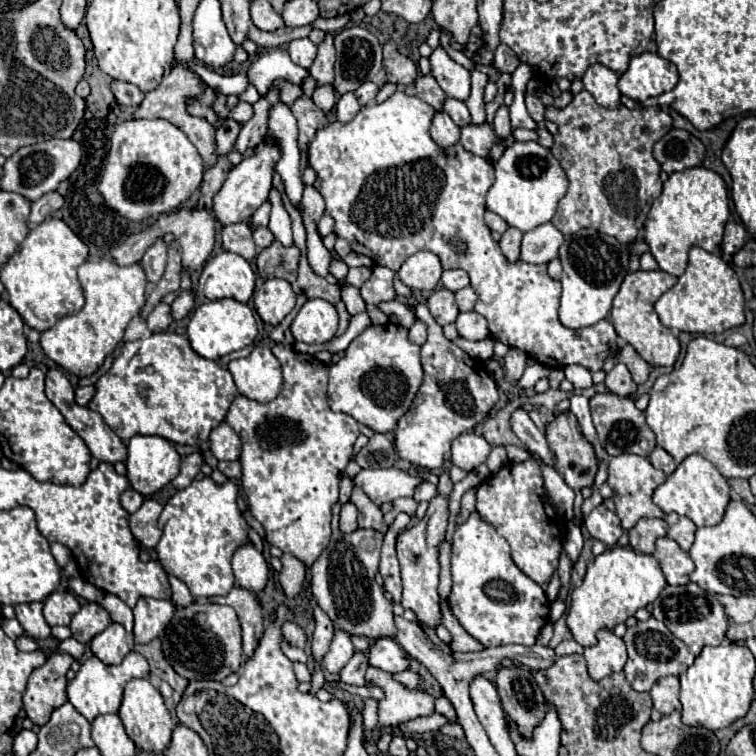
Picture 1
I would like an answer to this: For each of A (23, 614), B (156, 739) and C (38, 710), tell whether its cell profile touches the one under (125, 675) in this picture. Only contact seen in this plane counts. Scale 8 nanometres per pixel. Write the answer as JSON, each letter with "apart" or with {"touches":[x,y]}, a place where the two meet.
{"A":"apart","B":{"touches":[125,686]},"C":{"touches":[66,691]}}

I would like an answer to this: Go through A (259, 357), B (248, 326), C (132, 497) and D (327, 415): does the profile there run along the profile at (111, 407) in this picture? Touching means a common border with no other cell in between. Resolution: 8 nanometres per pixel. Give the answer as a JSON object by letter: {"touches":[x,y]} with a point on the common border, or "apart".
{"A":{"touches":[233,380]},"B":{"touches":[198,353]},"C":"apart","D":{"touches":[229,406]}}

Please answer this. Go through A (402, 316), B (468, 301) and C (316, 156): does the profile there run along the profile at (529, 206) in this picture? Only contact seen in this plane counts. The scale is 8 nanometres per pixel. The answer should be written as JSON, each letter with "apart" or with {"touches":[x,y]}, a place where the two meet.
{"A":"apart","B":"apart","C":{"touches":[491,185]}}

